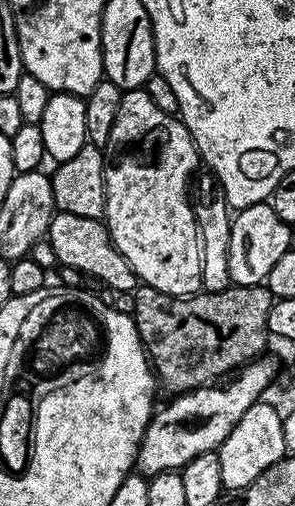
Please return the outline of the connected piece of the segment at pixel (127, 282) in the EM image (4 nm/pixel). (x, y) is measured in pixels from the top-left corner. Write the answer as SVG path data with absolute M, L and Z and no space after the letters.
M54 212L53 222L49 225L47 239L55 247L58 262L69 269L78 269L97 281L102 281L109 289L117 293L132 294L139 284L139 278L127 259L115 247L109 234L108 224L101 219L87 219L87 215L71 215Z

